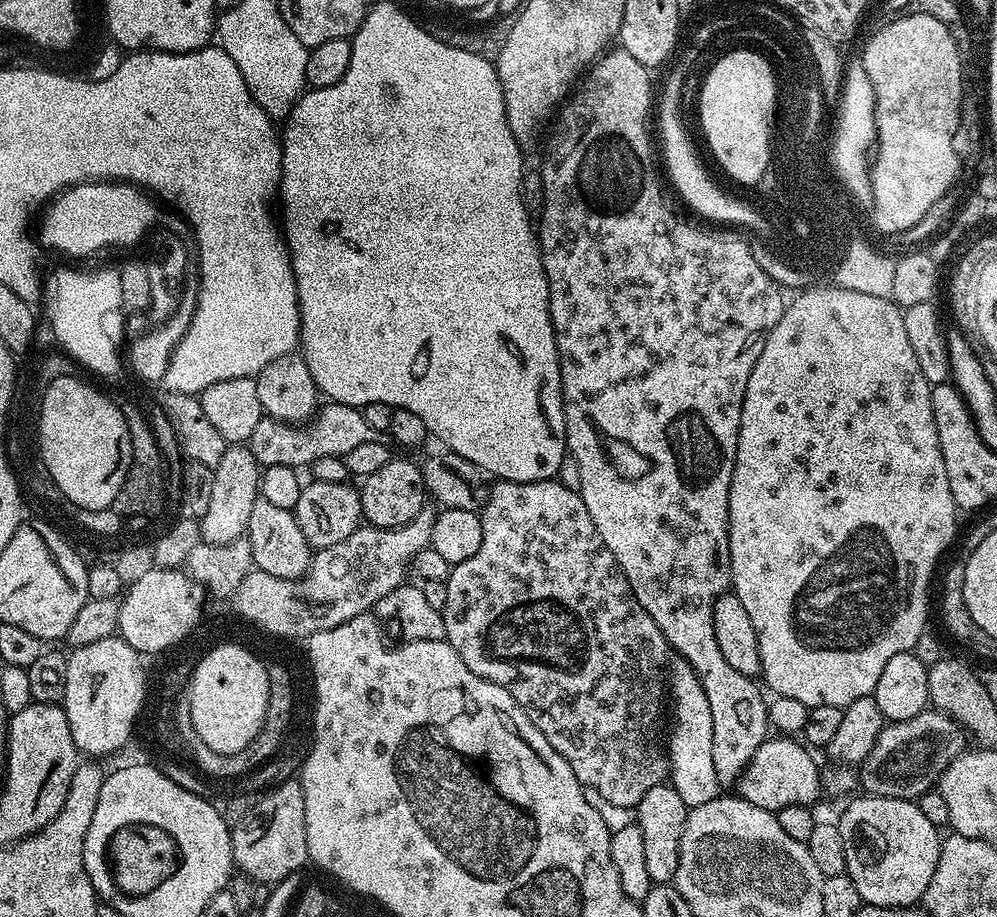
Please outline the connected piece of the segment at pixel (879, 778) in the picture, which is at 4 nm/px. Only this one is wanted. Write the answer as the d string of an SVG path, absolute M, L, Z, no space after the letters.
M925 710L914 718L885 723L883 730L878 734L878 742L874 742L870 754L858 769L859 787L870 796L915 801L922 794L933 791L934 785L939 781L942 773L948 769L952 759L965 751L964 740L966 741L966 736L960 725L944 712L935 710Z

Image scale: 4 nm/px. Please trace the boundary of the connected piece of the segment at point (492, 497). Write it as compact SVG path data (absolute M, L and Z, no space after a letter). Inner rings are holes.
M556 478L539 480L529 484L519 484L513 480L497 479L493 484L496 485L493 486L492 493L488 496L488 501L485 504L483 501L482 511L479 513L480 521L482 522L482 546L478 546L478 554L474 554L474 558L466 558L466 562L451 565L451 572L446 579L444 586L446 602L442 609L444 625L446 626L444 639L456 651L458 658L462 658L462 662L466 662L466 666L470 666L470 670L474 670L474 674L478 674L478 678L486 678L492 684L502 686L520 703L520 709L527 714L530 722L534 722L534 726L538 726L538 730L542 730L546 734L546 742L550 742L550 746L554 746L554 750L558 750L558 754L562 754L562 758L566 758L566 762L574 770L574 774L581 786L598 790L598 794L602 794L602 798L607 798L607 800L615 802L618 806L635 809L636 805L642 802L642 794L646 794L646 790L654 790L654 786L665 783L670 776L666 740L663 735L660 737L660 719L664 716L664 704L666 708L666 669L670 664L668 639L662 634L662 630L658 630L654 618L650 618L650 614L646 614L646 610L638 602L635 594L633 594L632 587L628 585L628 579L624 577L624 571L618 566L614 554L608 549L606 542L602 542L602 534L598 534L598 526L594 526L594 518L590 518L590 510L586 510L586 502L582 499L579 492L566 489Z

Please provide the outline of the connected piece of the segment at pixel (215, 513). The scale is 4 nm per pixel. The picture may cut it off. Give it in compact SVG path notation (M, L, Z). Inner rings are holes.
M244 444L225 447L222 462L214 470L214 487L210 494L210 506L200 519L200 534L205 544L228 544L241 539L247 533L250 510L260 495L262 468L256 463L251 449Z

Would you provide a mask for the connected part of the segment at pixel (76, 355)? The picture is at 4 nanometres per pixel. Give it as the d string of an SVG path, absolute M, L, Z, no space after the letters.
M61 267L55 271L49 289L48 311L50 310L52 330L63 346L61 349L81 367L84 365L102 376L117 377L121 373L118 368L117 351L124 347L126 338L126 334L122 330L122 316L119 314L123 279L122 274L112 276L111 272L93 273L89 271L87 273L75 273L74 270L67 272L64 267Z

